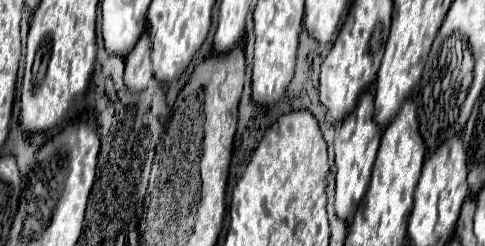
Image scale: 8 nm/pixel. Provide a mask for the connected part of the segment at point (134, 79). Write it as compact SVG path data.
M142 33L136 47L124 57L126 69L124 69L124 83L128 91L136 93L146 89L152 75L152 63L150 63L150 39L148 33Z

